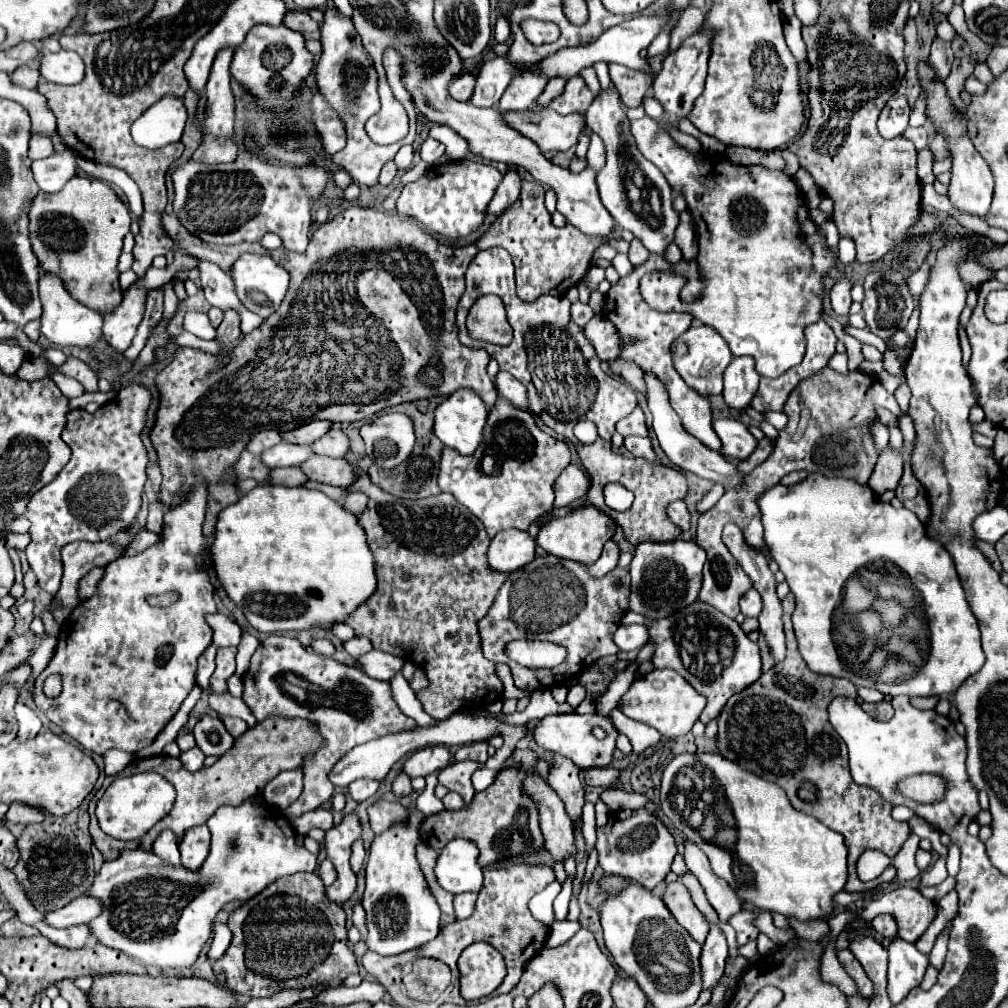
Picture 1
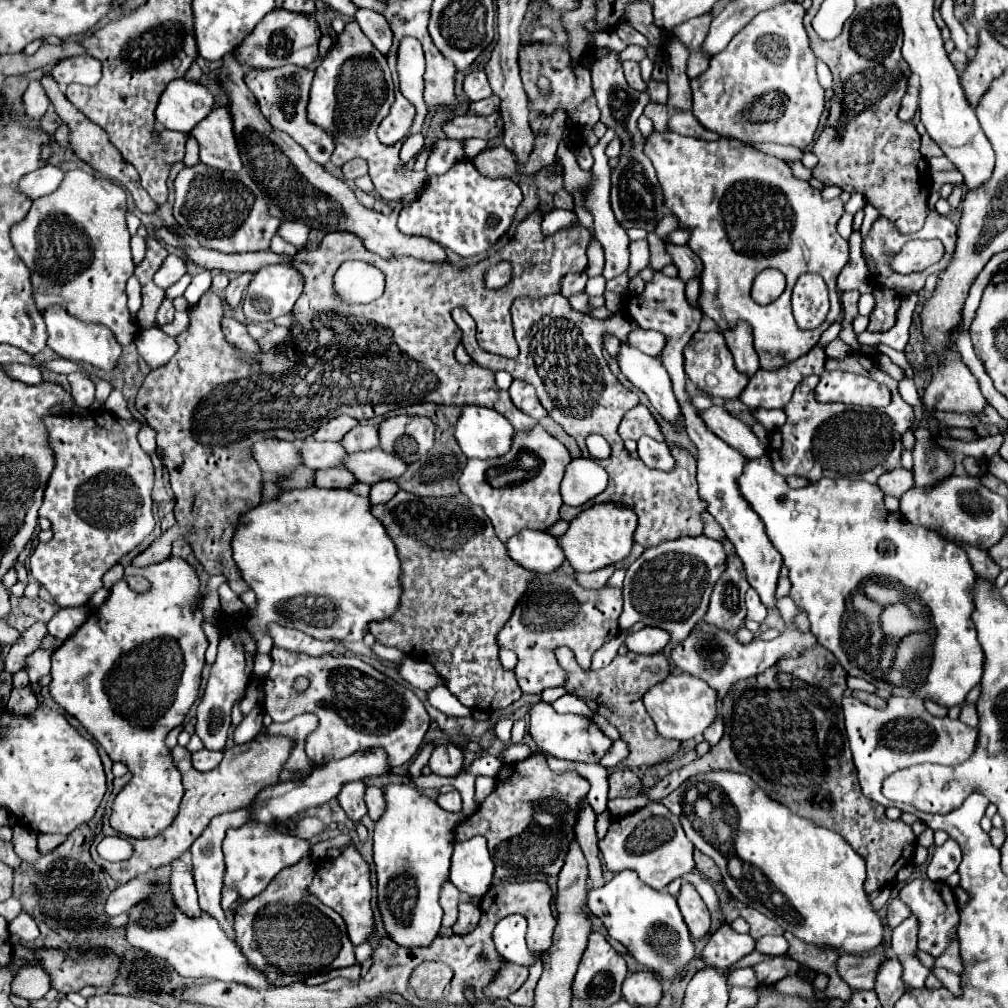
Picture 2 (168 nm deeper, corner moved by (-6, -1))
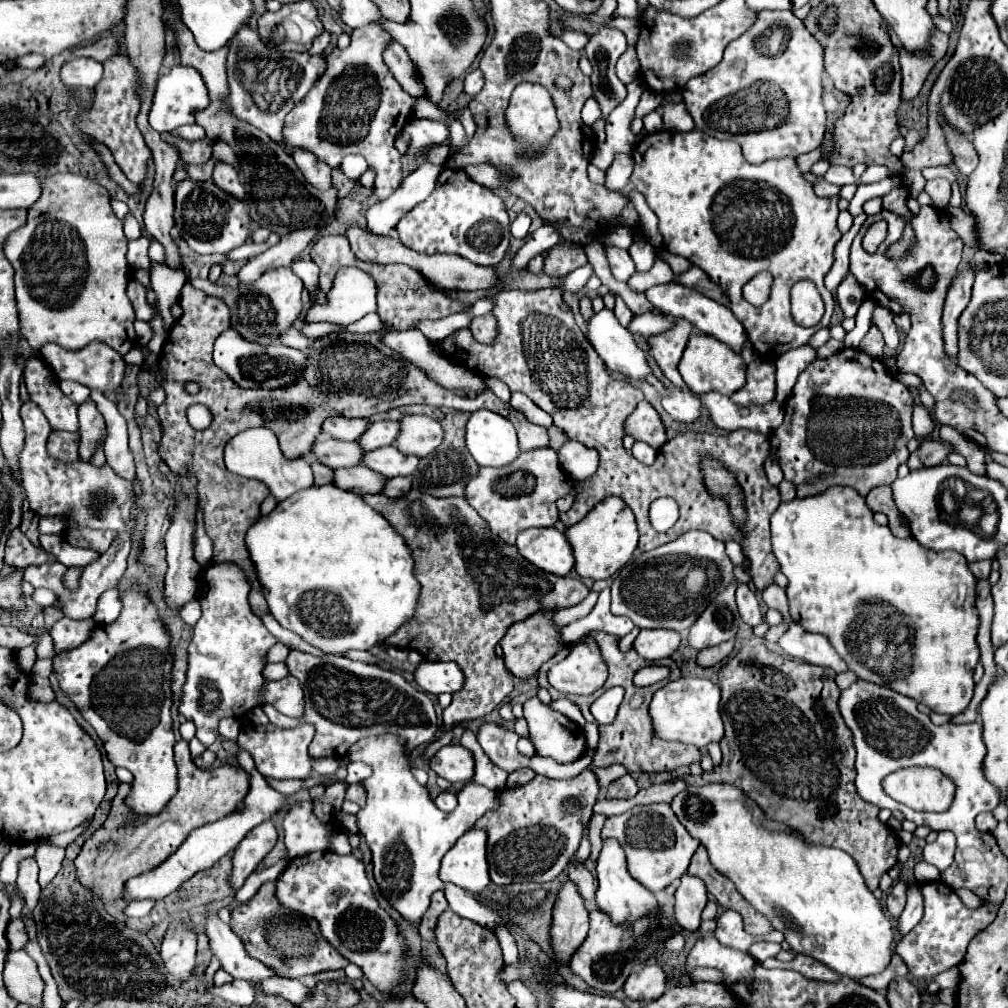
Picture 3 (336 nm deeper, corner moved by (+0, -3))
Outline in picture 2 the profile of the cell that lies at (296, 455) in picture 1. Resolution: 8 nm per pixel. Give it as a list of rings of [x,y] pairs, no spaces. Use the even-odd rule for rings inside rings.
[[[308,437],[303,443],[303,461],[305,467],[311,469],[327,469],[327,467],[339,467],[345,457],[349,455],[341,443],[331,443],[331,441],[315,441]]]

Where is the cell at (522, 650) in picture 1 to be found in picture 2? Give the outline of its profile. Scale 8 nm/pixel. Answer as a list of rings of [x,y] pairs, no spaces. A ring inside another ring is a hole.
[[[568,647],[557,648],[555,656],[561,669],[567,673],[567,679],[563,685],[565,691],[583,699],[593,713],[603,715],[621,733],[621,739],[629,745],[629,755],[621,761],[621,767],[633,769],[633,767],[641,767],[641,765],[649,765],[649,767],[659,765],[659,763],[667,761],[669,757],[673,757],[673,753],[679,751],[679,747],[681,747],[679,741],[663,739],[661,735],[657,735],[655,725],[643,705],[643,695],[647,693],[647,689],[661,683],[663,679],[667,679],[671,675],[669,659],[665,655],[661,655],[661,653],[637,655],[637,653],[629,651],[623,657],[617,655],[609,663],[609,667],[591,671],[591,673],[583,673],[579,669],[574,653]]]

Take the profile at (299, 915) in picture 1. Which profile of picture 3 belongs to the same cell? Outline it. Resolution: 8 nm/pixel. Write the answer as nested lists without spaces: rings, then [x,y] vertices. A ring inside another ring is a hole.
[[[267,881],[261,885],[261,889],[255,893],[255,897],[249,903],[235,907],[231,913],[229,925],[235,931],[235,935],[243,941],[247,953],[259,959],[261,963],[269,965],[269,969],[277,969],[277,973],[281,973],[281,977],[287,979],[297,979],[303,975],[321,973],[329,969],[345,969],[349,961],[345,961],[345,957],[341,957],[341,953],[337,953],[333,945],[325,941],[325,937],[321,937],[319,925],[313,921],[313,917],[301,917],[301,913],[289,913],[285,905],[277,901],[275,891],[277,891],[275,881]],[[301,929],[309,929],[313,933],[315,951],[311,955],[303,955],[307,951],[301,951],[303,945],[301,937],[305,937]]]

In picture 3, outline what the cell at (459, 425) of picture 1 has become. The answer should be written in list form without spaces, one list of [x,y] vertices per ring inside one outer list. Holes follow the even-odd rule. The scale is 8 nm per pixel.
[[[487,409],[471,413],[465,443],[477,465],[503,467],[519,455],[515,427],[505,417]]]

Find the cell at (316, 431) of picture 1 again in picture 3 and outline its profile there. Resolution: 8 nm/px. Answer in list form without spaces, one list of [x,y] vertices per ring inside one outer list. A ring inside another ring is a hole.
[[[329,417],[323,423],[323,433],[331,435],[333,439],[345,439],[345,441],[355,441],[361,437],[367,429],[369,421],[367,419],[347,419],[347,417]]]

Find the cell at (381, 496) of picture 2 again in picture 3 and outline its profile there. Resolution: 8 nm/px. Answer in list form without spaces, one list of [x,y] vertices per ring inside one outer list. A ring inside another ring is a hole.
[[[395,477],[387,479],[385,489],[381,491],[385,497],[401,497],[411,489],[411,477]]]

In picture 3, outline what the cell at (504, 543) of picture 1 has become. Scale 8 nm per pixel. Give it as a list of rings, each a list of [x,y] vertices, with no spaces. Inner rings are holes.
[[[555,527],[521,531],[517,549],[521,551],[521,557],[545,573],[567,575],[573,569],[571,545]]]

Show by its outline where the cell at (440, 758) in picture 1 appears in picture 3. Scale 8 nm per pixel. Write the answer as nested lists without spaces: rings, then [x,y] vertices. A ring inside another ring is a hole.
[[[457,743],[441,747],[433,755],[429,765],[439,777],[451,783],[467,783],[475,773],[475,761],[473,761],[471,751],[467,751],[465,747]]]

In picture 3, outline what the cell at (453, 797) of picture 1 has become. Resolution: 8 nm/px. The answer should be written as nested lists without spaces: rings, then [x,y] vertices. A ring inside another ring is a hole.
[[[441,791],[437,797],[435,797],[435,805],[441,809],[441,811],[453,811],[457,807],[457,793],[455,791]]]

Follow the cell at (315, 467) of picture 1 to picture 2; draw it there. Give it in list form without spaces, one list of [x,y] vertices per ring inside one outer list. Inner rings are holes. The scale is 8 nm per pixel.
[[[383,449],[351,453],[347,457],[347,463],[343,463],[343,465],[349,471],[355,471],[355,475],[359,475],[361,483],[369,483],[369,485],[383,481],[383,479],[397,479],[409,467],[409,463],[405,463],[397,455],[391,455]]]

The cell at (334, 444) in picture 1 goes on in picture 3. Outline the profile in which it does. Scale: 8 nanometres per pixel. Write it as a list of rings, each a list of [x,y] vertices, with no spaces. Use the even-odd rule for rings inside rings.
[[[377,421],[377,423],[369,425],[369,429],[357,439],[357,443],[365,451],[373,451],[373,449],[379,449],[385,445],[393,445],[397,431],[399,431],[397,421]]]

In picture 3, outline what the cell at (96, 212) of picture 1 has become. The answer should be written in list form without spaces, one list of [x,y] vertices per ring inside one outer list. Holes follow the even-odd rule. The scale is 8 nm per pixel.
[[[75,173],[51,175],[41,187],[43,193],[29,209],[27,225],[5,239],[5,257],[15,267],[21,335],[35,349],[43,343],[79,349],[99,339],[125,355],[137,335],[125,293],[131,279],[125,259],[127,237],[111,209],[111,195],[93,179]]]

